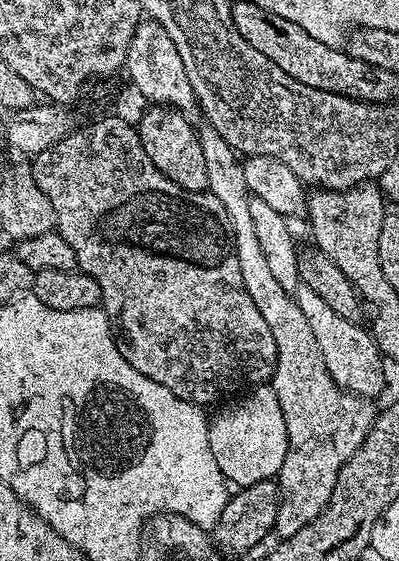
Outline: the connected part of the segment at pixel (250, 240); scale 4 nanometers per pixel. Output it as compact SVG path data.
M210 124L203 127L198 130L198 135L201 151L205 151L205 167L209 167L207 189L217 195L225 207L237 251L237 263L241 263L241 279L245 279L245 291L249 291L253 303L257 303L257 311L261 311L265 323L269 323L273 343L277 343L277 367L269 384L277 395L277 403L281 403L281 415L285 415L287 450L285 463L281 463L277 478L279 506L274 532L279 533L280 538L292 537L301 531L301 527L317 519L329 503L329 495L333 495L341 467L359 450L361 443L365 443L377 409L371 406L374 404L368 398L342 389L329 375L309 322L305 320L305 315L301 315L301 307L297 307L294 296L277 283L261 242L257 240L240 154L225 143L225 139L221 139Z

